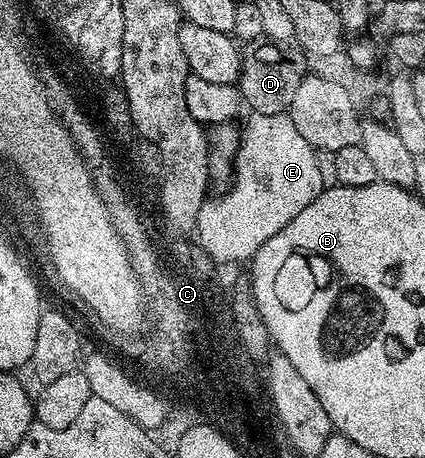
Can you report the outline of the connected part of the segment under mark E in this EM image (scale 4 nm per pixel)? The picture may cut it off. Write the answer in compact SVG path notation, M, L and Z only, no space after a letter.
M252 113L249 118L233 161L229 191L220 199L206 199L196 220L194 233L199 248L220 262L241 264L251 260L266 243L270 231L286 227L326 185L317 152L298 133L287 113Z

